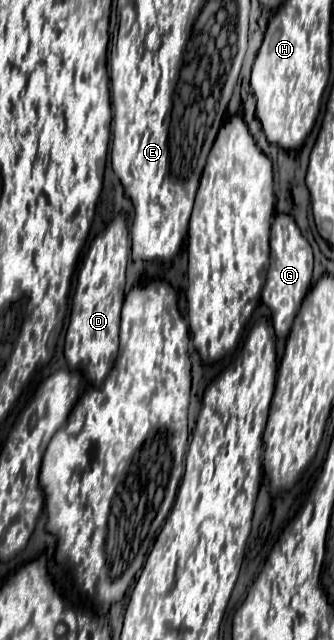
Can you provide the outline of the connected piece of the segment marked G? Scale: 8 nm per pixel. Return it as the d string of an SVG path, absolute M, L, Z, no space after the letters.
M275 214L271 224L271 260L261 300L269 306L273 314L273 328L279 338L287 338L289 334L293 318L301 306L301 300L311 288L311 272L313 272L313 250L309 242L301 236L293 216Z

